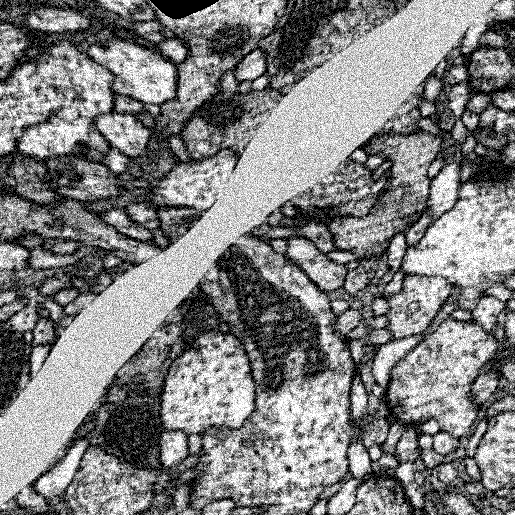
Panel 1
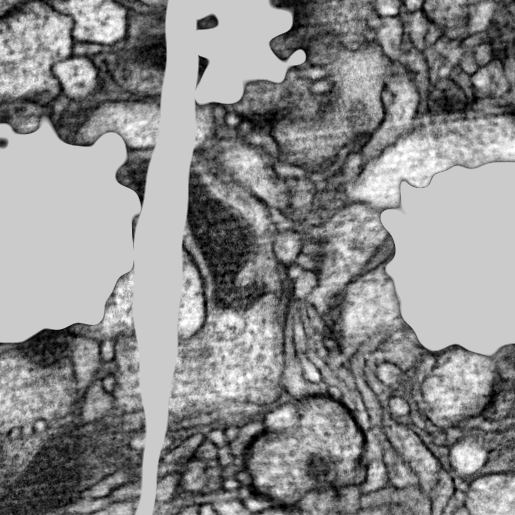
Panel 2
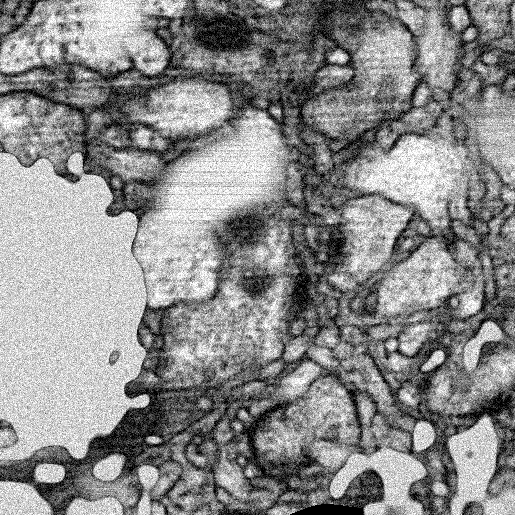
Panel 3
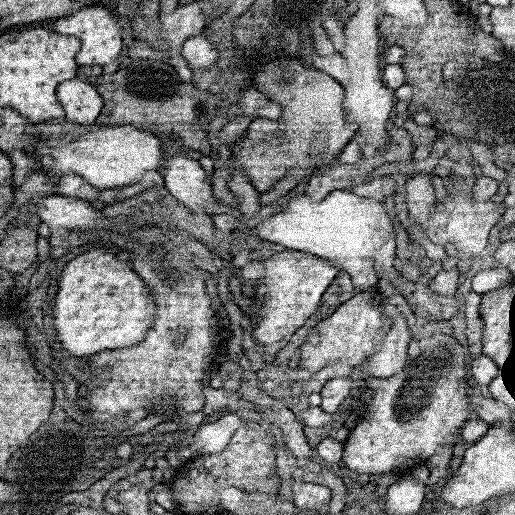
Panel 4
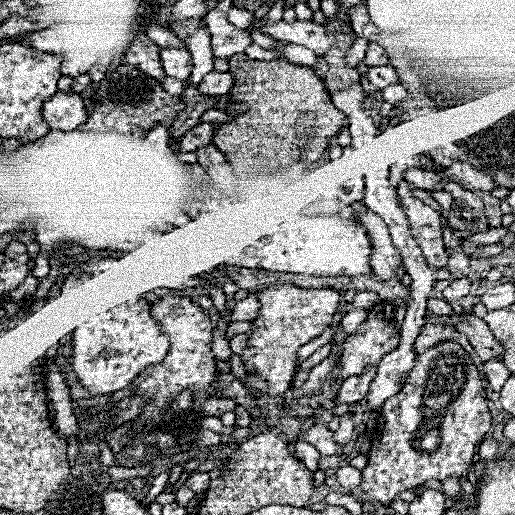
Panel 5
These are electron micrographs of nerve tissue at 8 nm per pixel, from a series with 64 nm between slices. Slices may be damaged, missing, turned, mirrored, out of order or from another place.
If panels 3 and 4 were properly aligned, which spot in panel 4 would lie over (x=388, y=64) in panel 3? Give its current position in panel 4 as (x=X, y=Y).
(x=320, y=120)

